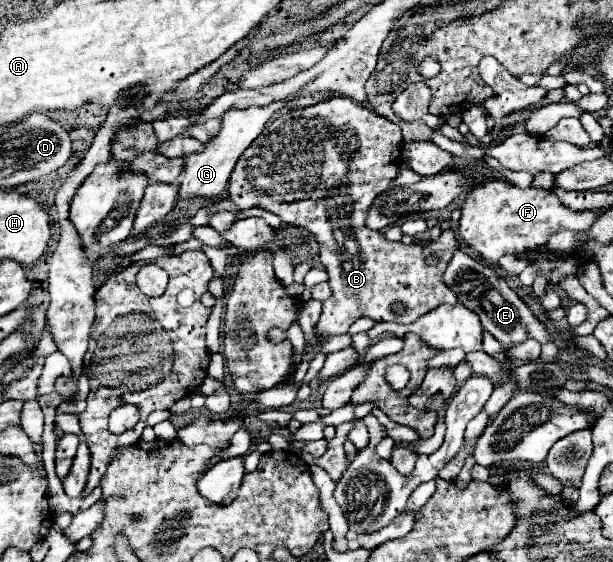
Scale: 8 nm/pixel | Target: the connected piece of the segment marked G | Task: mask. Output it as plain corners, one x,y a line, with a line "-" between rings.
288,97
284,101
272,101
266,107
246,107
246,109
228,109
222,115
222,129
220,133
204,143
204,151
202,153
192,153
186,157
186,169
182,173
182,183
180,183
180,199
188,199
188,197
218,197
230,179
230,173
236,165
236,161
240,159
240,155
246,151
246,147
250,147
250,143
262,135
266,123
270,121
270,117
280,111
288,101
292,101
294,97

